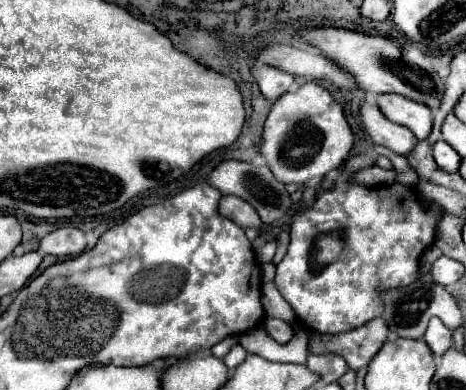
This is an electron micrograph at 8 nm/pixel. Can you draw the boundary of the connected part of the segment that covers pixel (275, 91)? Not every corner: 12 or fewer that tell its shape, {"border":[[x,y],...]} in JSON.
{"border":[[269,67],[251,69],[265,99],[275,101],[293,85],[293,75]]}

